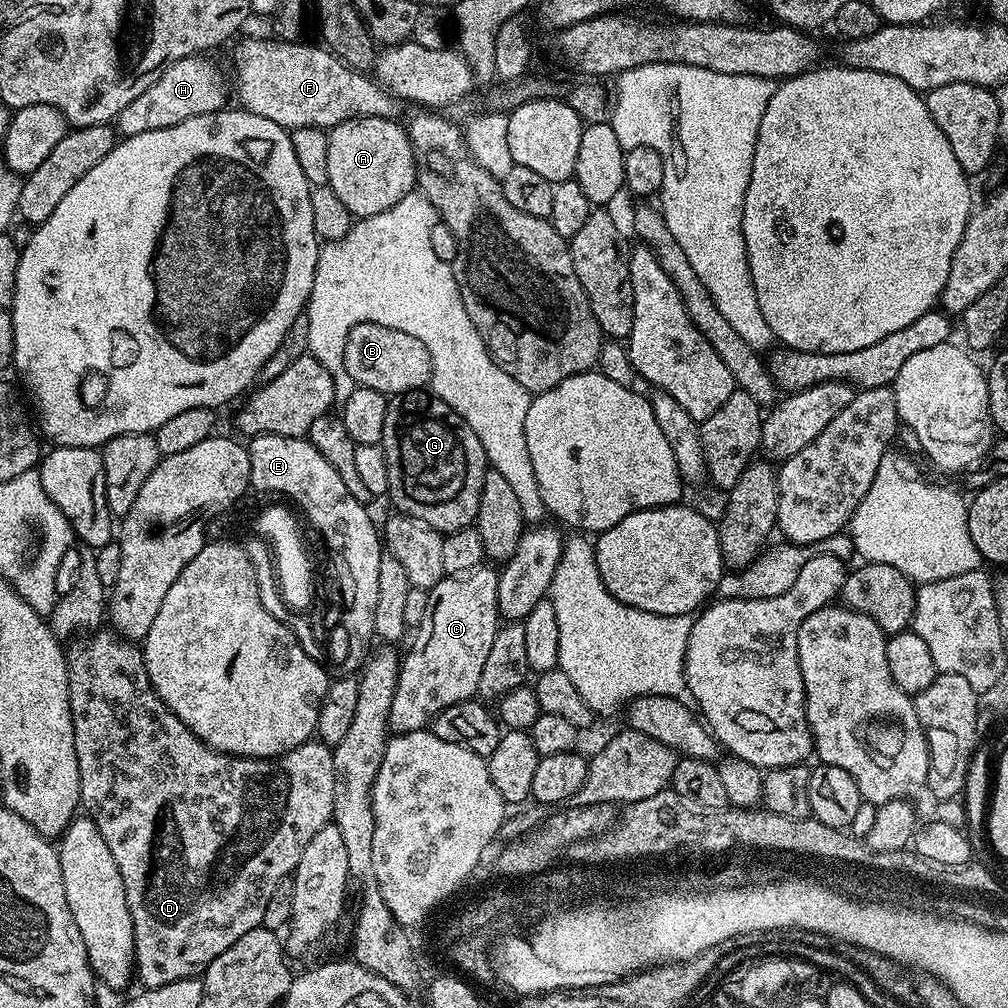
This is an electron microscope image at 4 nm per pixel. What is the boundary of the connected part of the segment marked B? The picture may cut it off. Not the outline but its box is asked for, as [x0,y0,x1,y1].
[344,322,434,394]

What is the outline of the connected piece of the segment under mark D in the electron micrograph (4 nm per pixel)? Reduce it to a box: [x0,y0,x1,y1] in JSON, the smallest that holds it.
[67,630,334,989]

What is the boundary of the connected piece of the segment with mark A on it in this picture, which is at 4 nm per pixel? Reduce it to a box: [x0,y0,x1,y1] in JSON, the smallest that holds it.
[327,118,416,217]

